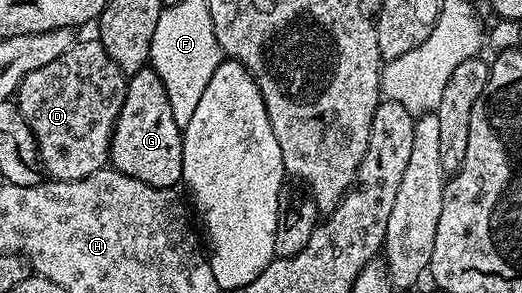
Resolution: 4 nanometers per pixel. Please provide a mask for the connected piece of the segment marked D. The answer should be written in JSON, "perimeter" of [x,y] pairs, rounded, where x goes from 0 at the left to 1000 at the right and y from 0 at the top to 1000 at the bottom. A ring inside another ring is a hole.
{"perimeter":[[[174,133],[174,140],[151,137],[136,167],[123,174],[123,188],[115,188],[115,201],[100,201],[100,215],[90,215],[86,229],[69,229],[69,242],[56,249],[56,256],[34,287],[31,355],[38,392],[54,420],[54,433],[61,447],[67,488],[73,495],[73,543],[90,608],[105,618],[151,618],[169,597],[176,597],[184,584],[205,573],[211,546],[211,478],[218,457],[222,406],[230,392],[230,365],[238,365],[243,273],[243,253],[236,249],[230,229],[222,229],[222,215],[215,215],[207,174],[199,174],[195,143],[186,133]]]}

